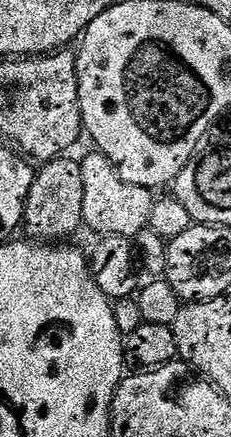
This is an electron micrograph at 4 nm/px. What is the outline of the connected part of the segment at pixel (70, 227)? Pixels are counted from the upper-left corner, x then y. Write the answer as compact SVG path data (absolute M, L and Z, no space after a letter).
M63 156L47 162L37 171L34 187L26 205L24 231L30 238L39 238L42 244L58 244L61 238L83 229L82 213L84 212L84 176L82 167L77 161L69 162Z

